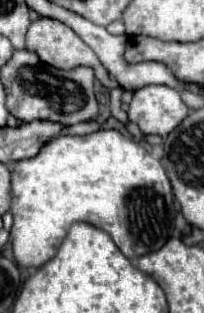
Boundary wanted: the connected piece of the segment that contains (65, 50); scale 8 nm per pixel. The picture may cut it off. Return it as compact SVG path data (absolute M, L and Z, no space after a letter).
M41 17L37 21L33 21L29 25L29 31L27 31L27 49L31 49L43 63L51 65L51 67L57 67L57 69L73 69L77 65L87 65L87 67L93 67L95 69L95 75L97 79L107 87L107 89L113 89L113 87L121 87L119 83L115 83L107 69L99 63L97 55L91 51L89 45L85 45L65 23L61 21L55 21L55 19L47 19L47 17Z

